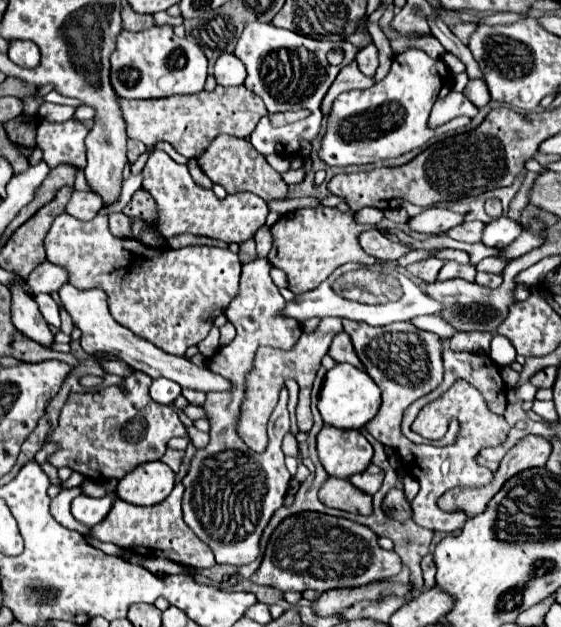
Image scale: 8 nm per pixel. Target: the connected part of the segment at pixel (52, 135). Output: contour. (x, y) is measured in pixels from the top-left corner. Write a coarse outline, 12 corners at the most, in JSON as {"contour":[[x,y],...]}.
{"contour":[[37,121],[35,145],[43,161],[85,169],[89,129]]}

